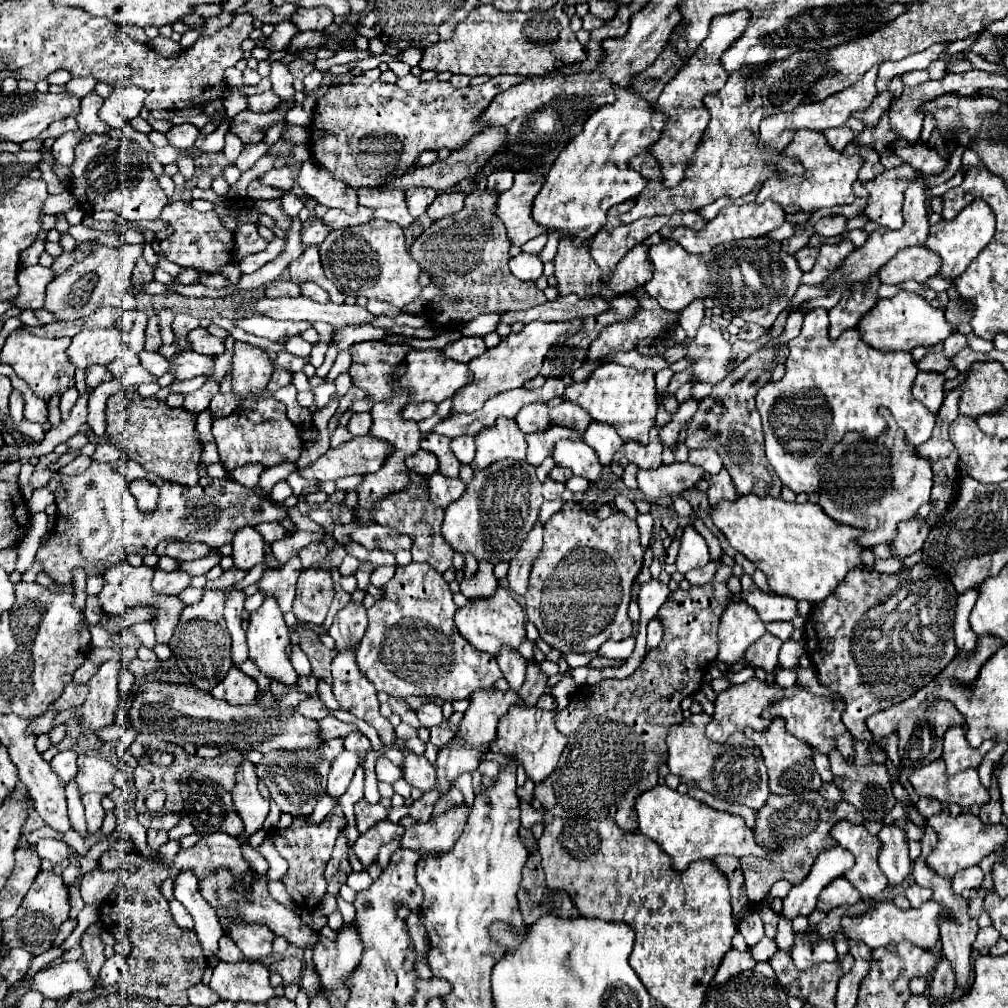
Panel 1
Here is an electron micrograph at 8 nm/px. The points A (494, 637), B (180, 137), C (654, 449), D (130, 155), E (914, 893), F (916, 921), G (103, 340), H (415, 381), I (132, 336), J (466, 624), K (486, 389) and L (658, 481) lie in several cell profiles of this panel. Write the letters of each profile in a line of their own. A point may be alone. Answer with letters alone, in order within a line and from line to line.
A J
B
C
D
E
F
G
H
I
K
L

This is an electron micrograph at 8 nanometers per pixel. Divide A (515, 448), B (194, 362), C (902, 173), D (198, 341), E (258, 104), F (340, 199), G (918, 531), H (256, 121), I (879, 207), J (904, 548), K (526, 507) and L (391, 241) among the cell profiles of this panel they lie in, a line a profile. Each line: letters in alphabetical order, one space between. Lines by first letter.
A
B
C I
D
E
F
G J
H
K
L

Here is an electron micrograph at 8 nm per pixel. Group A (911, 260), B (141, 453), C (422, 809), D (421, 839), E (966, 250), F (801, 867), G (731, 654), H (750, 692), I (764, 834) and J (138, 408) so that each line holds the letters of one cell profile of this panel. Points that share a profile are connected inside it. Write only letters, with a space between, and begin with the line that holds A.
A
B J
C
D
E
F I
G
H

